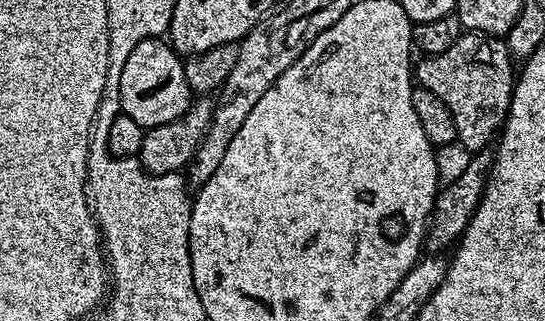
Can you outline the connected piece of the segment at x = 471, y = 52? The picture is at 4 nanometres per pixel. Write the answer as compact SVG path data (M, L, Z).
M465 31L447 51L430 53L420 60L415 65L416 84L443 99L455 119L457 140L472 154L490 148L504 126L513 98L515 58L509 53L508 40Z

